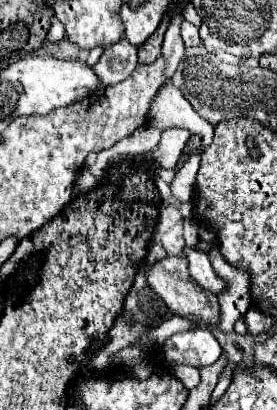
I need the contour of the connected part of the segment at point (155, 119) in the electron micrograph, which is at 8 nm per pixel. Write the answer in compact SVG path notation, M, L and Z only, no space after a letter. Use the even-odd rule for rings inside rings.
M164 84L164 88L160 88L160 92L156 94L154 102L152 102L152 110L150 110L150 126L158 128L158 130L166 130L166 128L186 128L198 136L202 136L202 146L200 148L208 148L208 144L212 144L212 134L214 134L214 126L204 122L194 108L190 106L190 102L184 98L184 94L172 84Z

